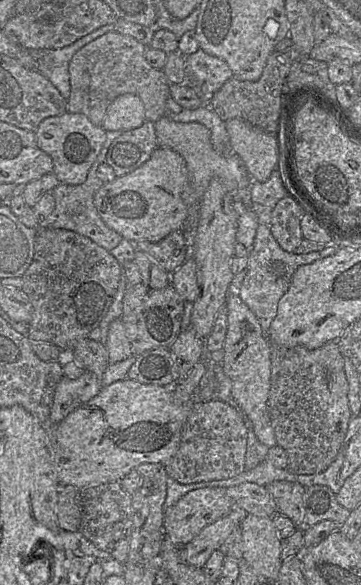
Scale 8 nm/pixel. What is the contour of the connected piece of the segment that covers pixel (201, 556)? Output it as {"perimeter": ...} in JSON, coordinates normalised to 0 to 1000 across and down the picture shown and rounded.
{"perimeter":[[[657,867],[596,892],[568,899],[554,911],[504,935],[504,954],[529,968],[562,971],[590,942],[609,938],[648,903],[684,877]]]}

